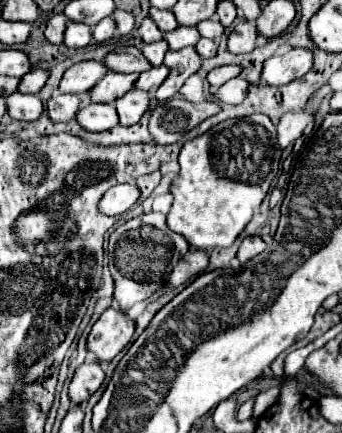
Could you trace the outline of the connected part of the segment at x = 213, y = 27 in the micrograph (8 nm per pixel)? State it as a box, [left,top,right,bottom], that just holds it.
[197,18,223,38]

